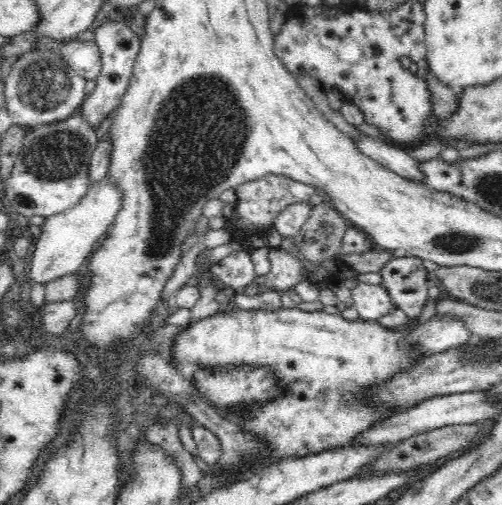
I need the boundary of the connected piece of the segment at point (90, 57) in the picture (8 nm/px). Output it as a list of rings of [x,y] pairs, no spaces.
[[[95,40],[67,42],[59,50],[69,69],[88,81],[96,81],[102,69],[101,53]]]

